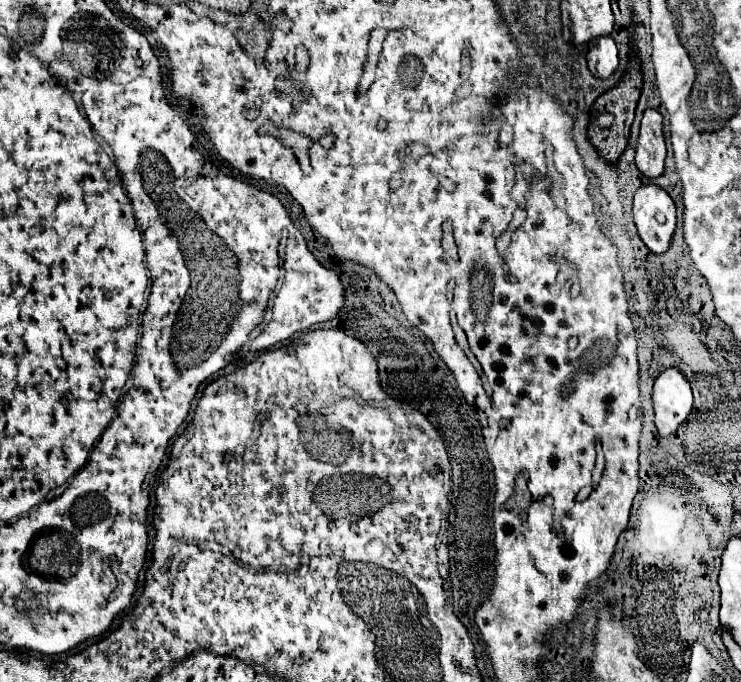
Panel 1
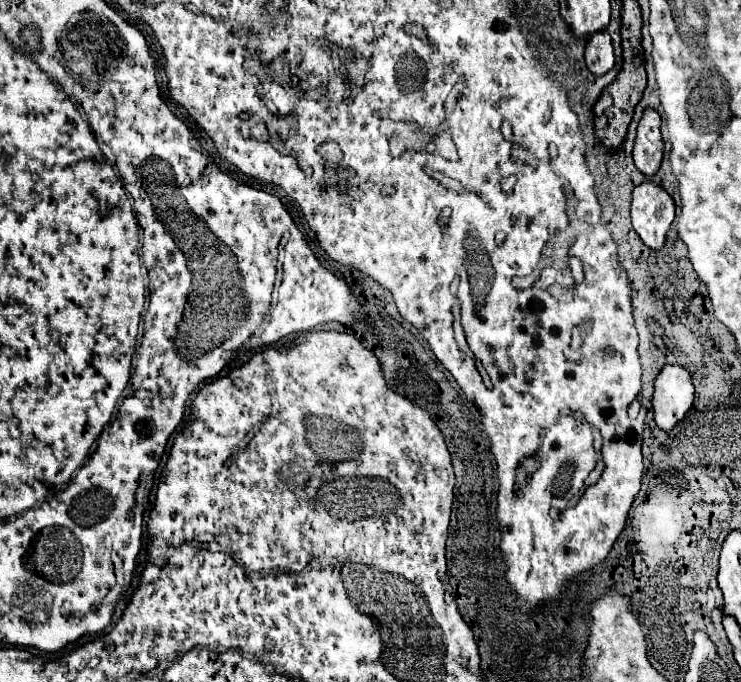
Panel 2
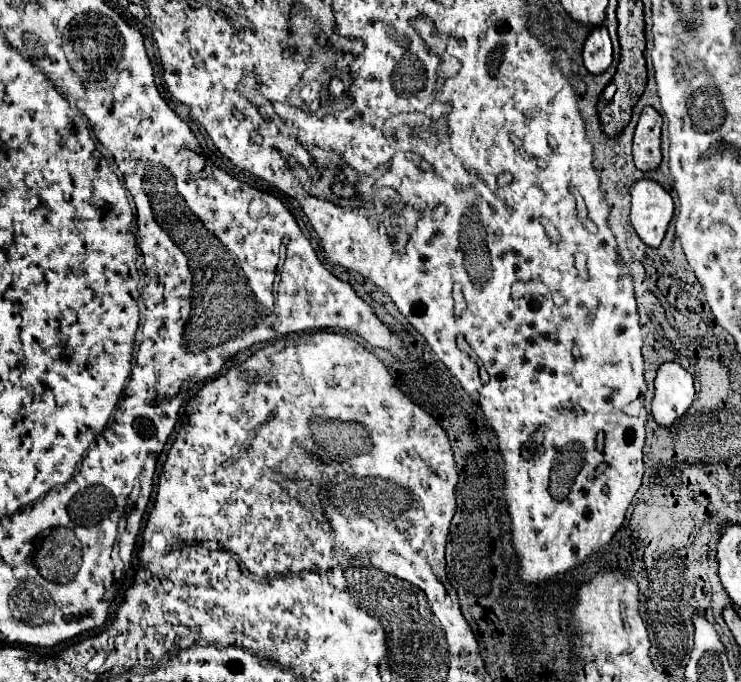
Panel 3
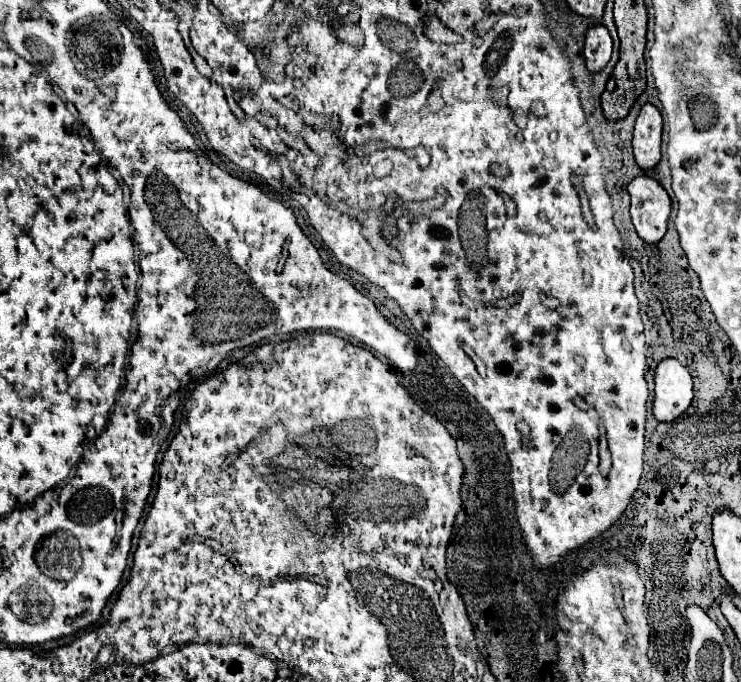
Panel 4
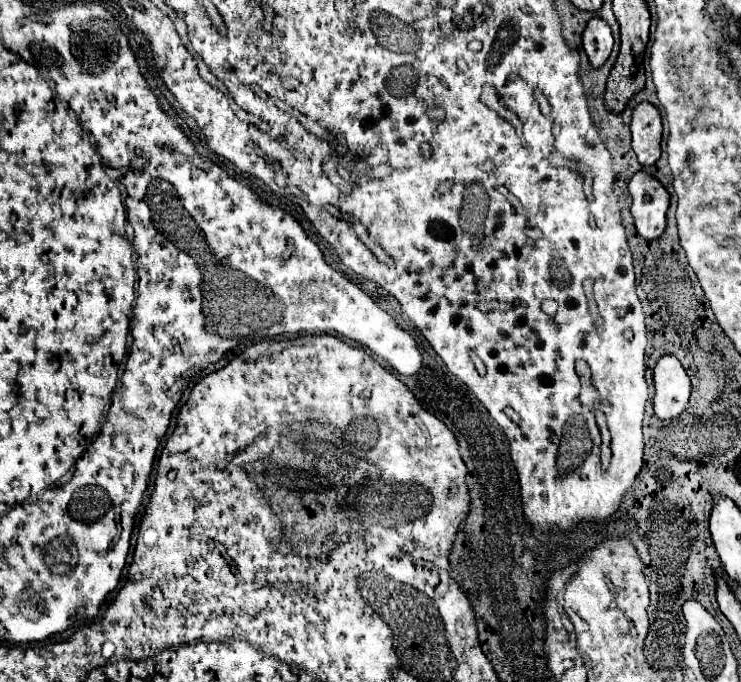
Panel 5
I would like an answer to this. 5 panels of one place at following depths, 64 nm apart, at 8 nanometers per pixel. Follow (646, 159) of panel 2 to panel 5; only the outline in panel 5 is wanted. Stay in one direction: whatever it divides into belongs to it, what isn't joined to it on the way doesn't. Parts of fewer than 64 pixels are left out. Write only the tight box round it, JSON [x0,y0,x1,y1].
[632,102,662,166]

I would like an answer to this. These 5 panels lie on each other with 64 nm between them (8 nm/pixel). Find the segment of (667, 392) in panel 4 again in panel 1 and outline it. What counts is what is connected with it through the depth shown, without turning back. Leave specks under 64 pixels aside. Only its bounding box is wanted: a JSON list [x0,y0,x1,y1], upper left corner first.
[654,368,692,436]

